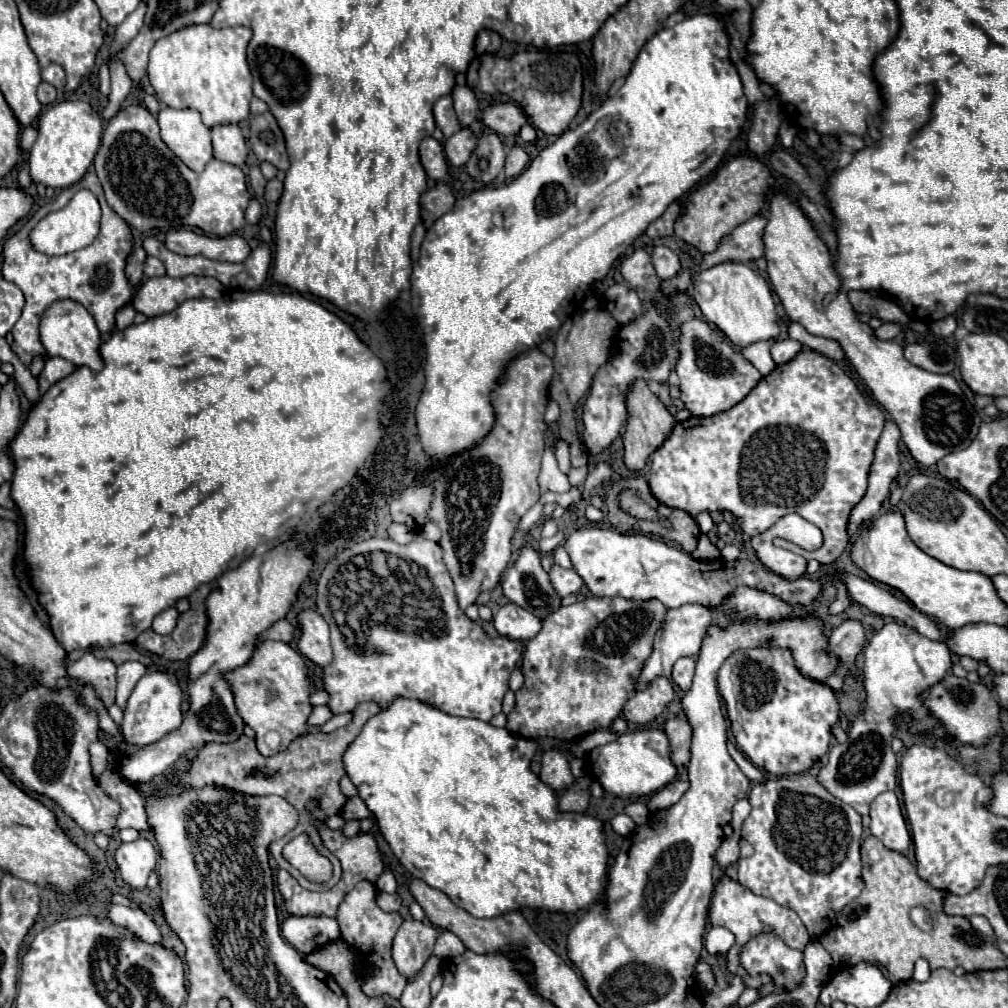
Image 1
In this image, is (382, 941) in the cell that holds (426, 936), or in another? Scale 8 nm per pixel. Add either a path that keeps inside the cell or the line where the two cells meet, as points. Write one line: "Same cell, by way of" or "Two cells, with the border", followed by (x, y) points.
Two cells, with the border (404, 921), (395, 935), (392, 956), (399, 973), (408, 980)

